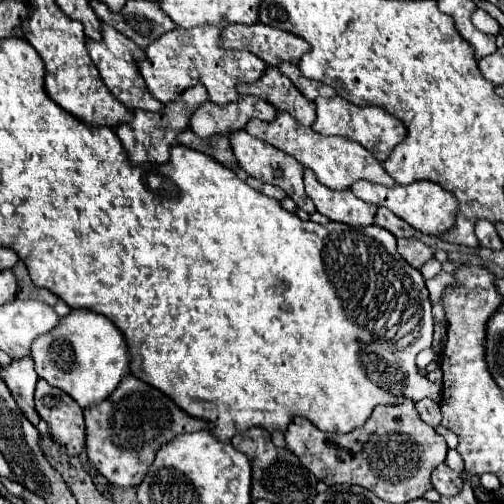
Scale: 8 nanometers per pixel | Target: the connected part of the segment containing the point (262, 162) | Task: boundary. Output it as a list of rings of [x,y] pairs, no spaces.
[[[239,129],[239,131],[233,131],[229,135],[231,139],[231,149],[235,151],[235,157],[239,161],[239,165],[255,179],[261,179],[263,183],[271,183],[271,185],[277,185],[281,187],[295,203],[299,209],[303,209],[305,213],[315,213],[315,205],[313,201],[305,195],[305,189],[303,189],[303,165],[299,161],[295,161],[291,155],[275,149],[273,145],[261,141],[261,139],[255,139],[253,135],[249,135],[245,129]]]

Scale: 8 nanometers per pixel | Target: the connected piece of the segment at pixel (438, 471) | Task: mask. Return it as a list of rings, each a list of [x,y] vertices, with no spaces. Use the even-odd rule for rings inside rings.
[[[441,463],[439,467],[435,467],[435,471],[431,473],[431,483],[433,487],[443,495],[455,495],[461,485],[463,485],[463,479],[459,477],[459,473],[455,473],[453,469],[447,467],[447,463]]]

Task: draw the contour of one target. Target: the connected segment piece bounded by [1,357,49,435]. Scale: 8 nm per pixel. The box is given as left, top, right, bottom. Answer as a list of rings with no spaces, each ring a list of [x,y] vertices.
[[[31,357],[13,359],[13,363],[3,369],[1,377],[7,383],[7,387],[11,389],[13,399],[17,401],[23,415],[39,429],[39,433],[49,435],[49,427],[39,417],[39,413],[35,411],[35,403],[33,403],[33,393],[35,393],[35,385],[37,385],[37,373],[33,369],[33,359]]]

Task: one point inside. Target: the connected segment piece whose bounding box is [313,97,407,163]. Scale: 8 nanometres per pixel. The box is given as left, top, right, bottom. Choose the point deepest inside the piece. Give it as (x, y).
(378, 131)

